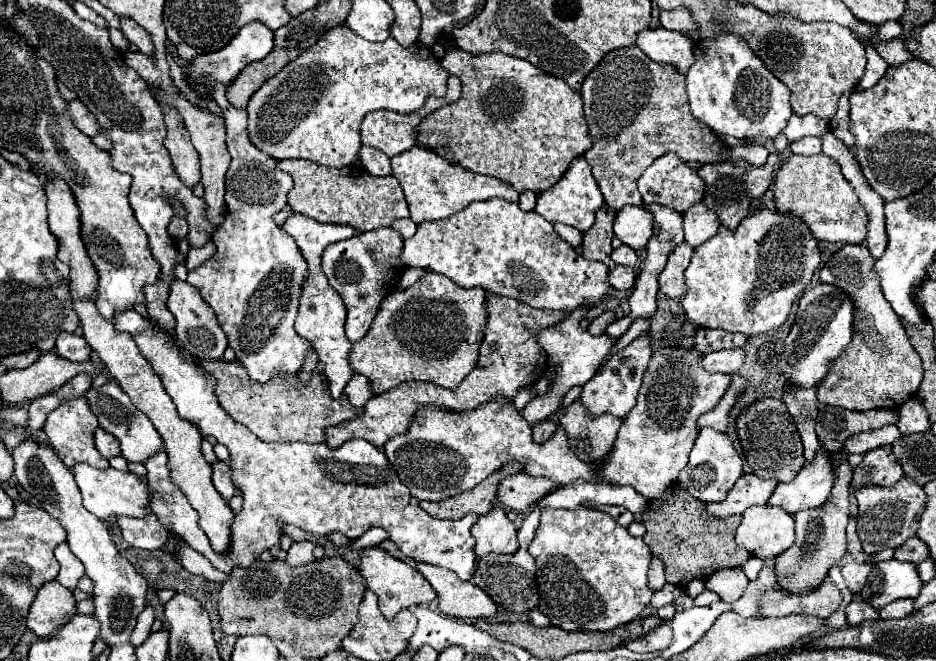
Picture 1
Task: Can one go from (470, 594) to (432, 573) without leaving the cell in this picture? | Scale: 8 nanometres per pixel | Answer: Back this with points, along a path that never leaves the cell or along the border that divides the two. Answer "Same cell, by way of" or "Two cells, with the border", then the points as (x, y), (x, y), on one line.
Same cell, by way of (457, 591)

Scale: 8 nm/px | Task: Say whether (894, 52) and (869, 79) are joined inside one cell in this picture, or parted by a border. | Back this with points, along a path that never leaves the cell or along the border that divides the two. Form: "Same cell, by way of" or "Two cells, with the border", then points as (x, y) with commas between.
Two cells, with the border (872, 45), (890, 66)

